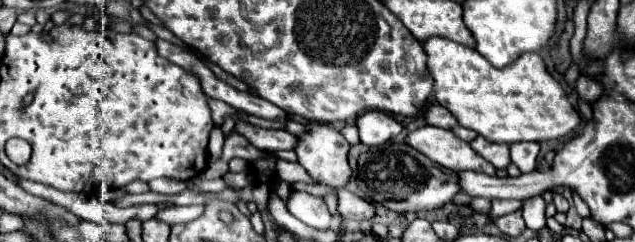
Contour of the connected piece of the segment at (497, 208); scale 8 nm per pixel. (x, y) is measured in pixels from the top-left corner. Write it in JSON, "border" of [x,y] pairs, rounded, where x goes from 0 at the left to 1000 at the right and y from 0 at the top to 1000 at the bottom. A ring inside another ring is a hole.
{"border":[[[778,822],[773,831],[775,855],[770,884],[770,913],[780,897],[787,897],[820,864],[824,839],[817,826],[787,826]]]}

